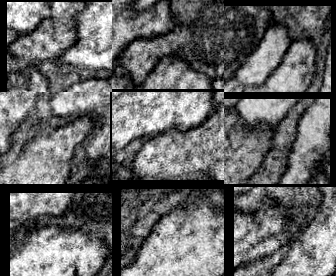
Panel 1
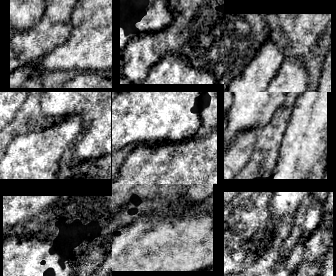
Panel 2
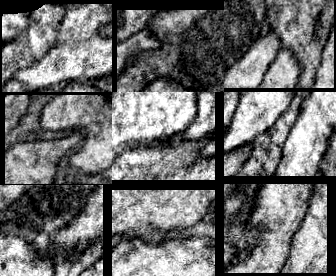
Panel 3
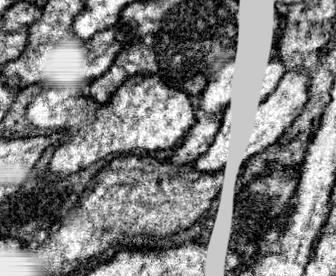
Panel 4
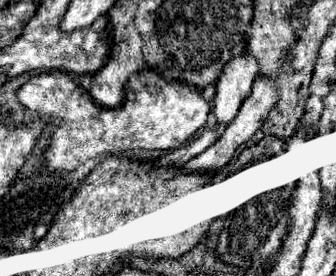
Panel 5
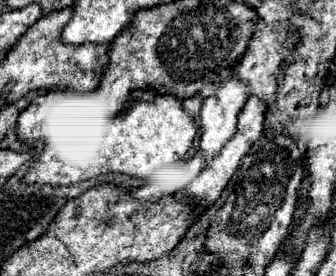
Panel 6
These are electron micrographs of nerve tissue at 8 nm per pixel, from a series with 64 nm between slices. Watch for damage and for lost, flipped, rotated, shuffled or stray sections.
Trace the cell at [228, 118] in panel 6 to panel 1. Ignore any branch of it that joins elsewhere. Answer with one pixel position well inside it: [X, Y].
[269, 54]

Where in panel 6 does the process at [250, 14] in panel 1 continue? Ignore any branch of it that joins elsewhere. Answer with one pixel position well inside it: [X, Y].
[182, 47]

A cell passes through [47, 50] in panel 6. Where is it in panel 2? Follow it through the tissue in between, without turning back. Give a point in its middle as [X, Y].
[103, 25]

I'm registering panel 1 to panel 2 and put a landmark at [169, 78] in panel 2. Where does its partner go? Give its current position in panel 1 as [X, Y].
[162, 83]

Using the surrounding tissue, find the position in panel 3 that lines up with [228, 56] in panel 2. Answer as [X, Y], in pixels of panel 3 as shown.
[232, 38]

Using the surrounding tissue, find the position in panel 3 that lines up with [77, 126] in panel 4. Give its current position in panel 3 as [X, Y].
[87, 131]

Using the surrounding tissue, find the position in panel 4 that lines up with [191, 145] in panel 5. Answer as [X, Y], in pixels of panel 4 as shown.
[182, 153]

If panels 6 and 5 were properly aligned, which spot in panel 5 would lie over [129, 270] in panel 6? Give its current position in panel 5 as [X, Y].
[130, 274]

